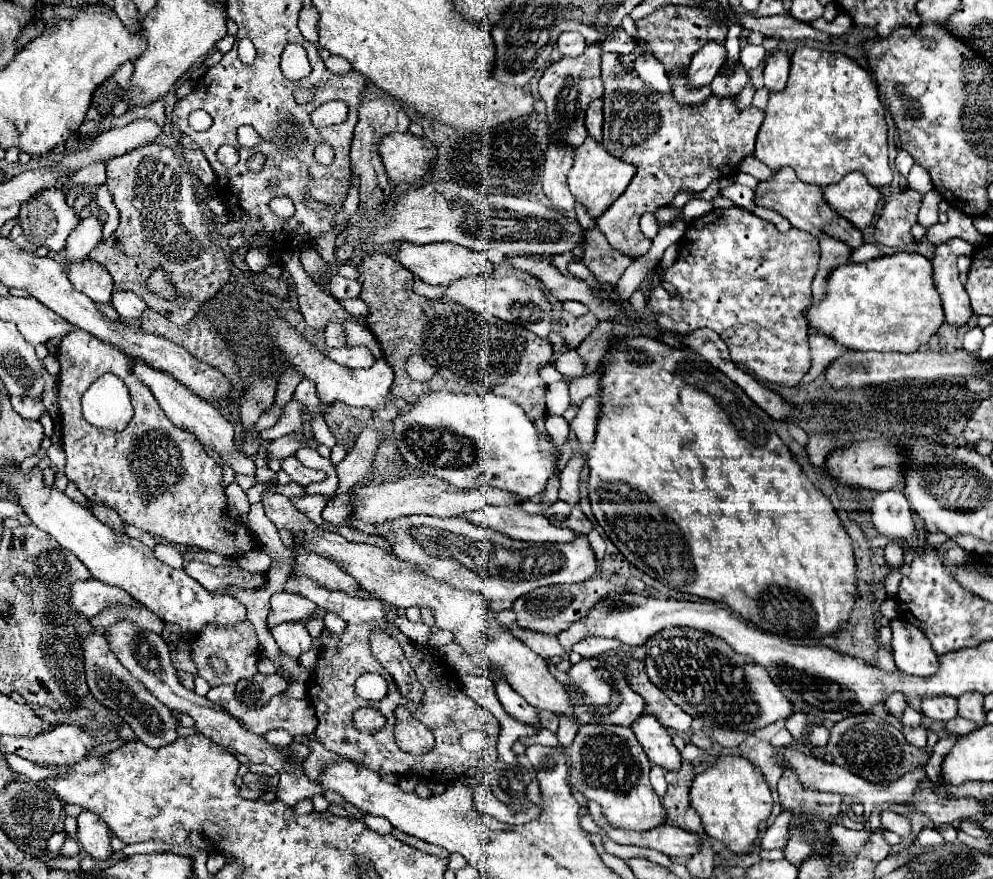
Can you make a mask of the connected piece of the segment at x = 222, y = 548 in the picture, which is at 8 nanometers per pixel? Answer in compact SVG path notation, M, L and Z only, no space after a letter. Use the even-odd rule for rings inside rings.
M76 329L62 339L58 361L58 405L66 475L90 501L110 505L124 523L132 523L168 543L196 547L224 557L240 557L256 547L248 527L228 515L226 495L220 485L222 467L206 453L192 433L176 427L166 417L150 389L132 375L132 359L128 355ZM104 373L114 373L130 389L134 417L122 433L98 429L82 417L80 399Z

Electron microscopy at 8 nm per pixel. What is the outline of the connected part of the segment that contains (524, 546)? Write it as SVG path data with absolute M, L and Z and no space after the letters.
M408 515L382 523L380 531L392 545L392 553L396 557L420 565L426 573L432 573L436 581L448 581L454 589L480 593L494 613L510 609L518 597L532 589L558 583L582 583L598 571L598 563L586 535L576 535L576 541L572 543L522 543L502 535L502 545L514 557L514 563L504 565L502 571L506 573L502 573L500 533L482 525L472 525L464 517L442 519L432 515Z

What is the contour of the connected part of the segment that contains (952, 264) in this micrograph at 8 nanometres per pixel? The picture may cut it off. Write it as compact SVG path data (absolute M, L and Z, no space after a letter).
M950 239L948 243L936 247L936 255L932 259L934 281L936 281L936 289L942 297L946 323L954 325L956 329L966 327L974 315L968 293L966 293L964 285L958 281L956 259L958 259L958 255L972 257L974 251L976 251L974 245L970 245L962 239Z

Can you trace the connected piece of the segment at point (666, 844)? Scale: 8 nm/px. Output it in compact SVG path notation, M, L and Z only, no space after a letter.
M588 801L588 807L590 807L590 815L592 815L594 823L600 829L604 829L612 841L616 841L620 845L640 845L640 847L656 849L678 861L684 861L684 859L696 855L700 849L700 837L696 833L686 833L682 829L672 827L670 823L660 825L652 831L632 833L628 829L612 829L612 825L608 825L604 821L604 817L600 815L600 805L596 805L594 801Z

